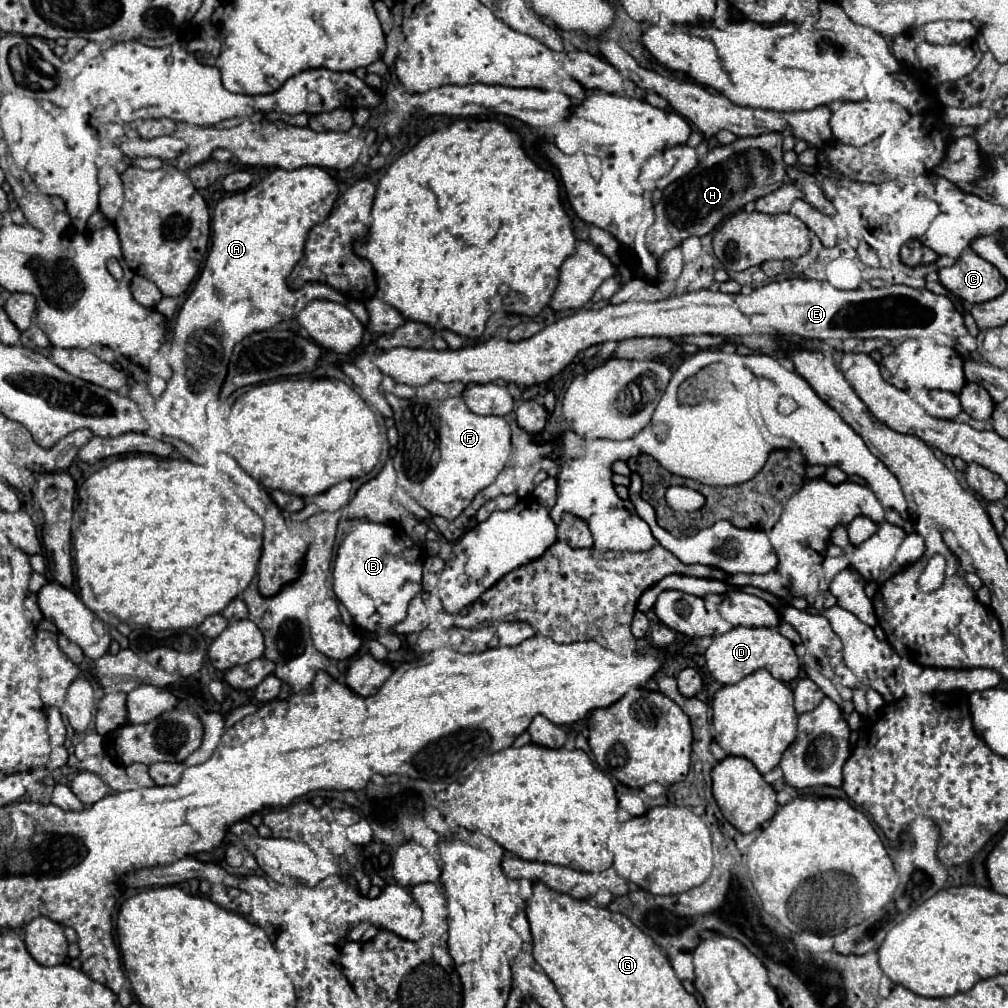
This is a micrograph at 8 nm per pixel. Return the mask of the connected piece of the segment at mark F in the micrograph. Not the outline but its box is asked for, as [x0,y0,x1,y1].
[385,393,511,521]

